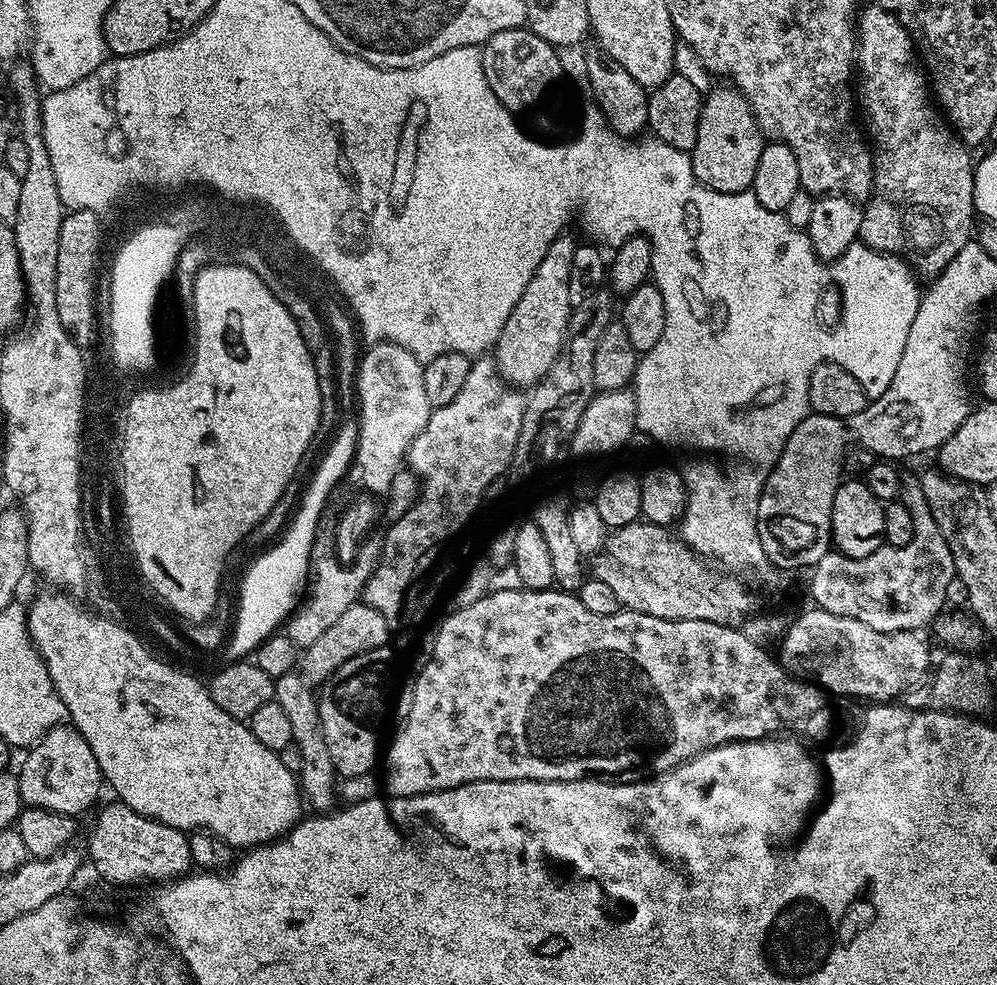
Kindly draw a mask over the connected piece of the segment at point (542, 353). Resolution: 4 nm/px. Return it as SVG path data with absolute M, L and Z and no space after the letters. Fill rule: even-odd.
M561 234L550 242L542 262L538 262L538 270L534 270L530 282L526 282L518 306L510 310L510 318L506 318L506 326L502 326L494 345L496 368L500 377L510 384L534 386L546 370L550 370L554 358L558 358L560 353L574 307L570 302L570 266L578 240L568 235Z

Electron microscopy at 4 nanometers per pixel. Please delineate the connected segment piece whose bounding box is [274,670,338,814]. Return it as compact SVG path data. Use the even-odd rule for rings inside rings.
M296 670L276 678L274 683L276 686L274 699L278 702L278 706L282 706L282 710L290 721L292 745L296 747L298 754L302 754L302 770L298 773L298 787L307 807L309 804L313 813L327 814L338 804L338 773L330 758L330 750L326 750L326 738L322 734L317 693Z

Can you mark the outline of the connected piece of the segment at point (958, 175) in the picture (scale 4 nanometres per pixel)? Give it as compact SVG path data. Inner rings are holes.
M875 2L869 3L859 13L856 29L856 62L854 65L855 75L858 77L858 104L864 107L864 116L868 119L866 130L871 136L876 136L876 144L879 145L879 155L876 155L872 161L872 195L868 197L863 205L864 217L860 227L859 239L863 243L870 245L874 250L879 252L888 252L892 256L903 257L909 264L918 269L921 277L935 277L962 250L962 246L973 243L972 227L978 224L976 207L974 206L974 156L971 156L969 145L963 144L952 131L947 119L942 115L939 107L934 103L930 95L930 81L926 75L926 69L917 53L916 45L912 43L912 35L904 29L902 22L894 18L886 10L882 10Z

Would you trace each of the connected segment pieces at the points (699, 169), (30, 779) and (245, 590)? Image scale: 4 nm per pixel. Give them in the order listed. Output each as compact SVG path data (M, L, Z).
M727 87L716 88L703 97L698 118L698 142L694 142L690 155L698 182L722 194L734 194L751 189L766 137L752 113L752 103L739 88Z
M57 726L52 728L49 732L45 732L35 744L31 745L27 749L24 761L20 764L20 770L18 769L17 782L18 789L21 791L21 798L23 803L29 808L45 808L51 812L57 812L58 814L66 814L67 816L79 817L80 812L84 812L96 799L100 796L100 784L102 788L102 777L100 775L100 767L98 766L98 758L94 758L94 750L90 750L90 742L86 742L86 738L82 738L82 734L79 730L71 726Z
M264 550L249 566L240 584L234 628L224 644L229 661L236 662L251 655L261 642L279 629L276 628L279 624L281 627L292 615L310 575L313 556L313 551L269 553Z

